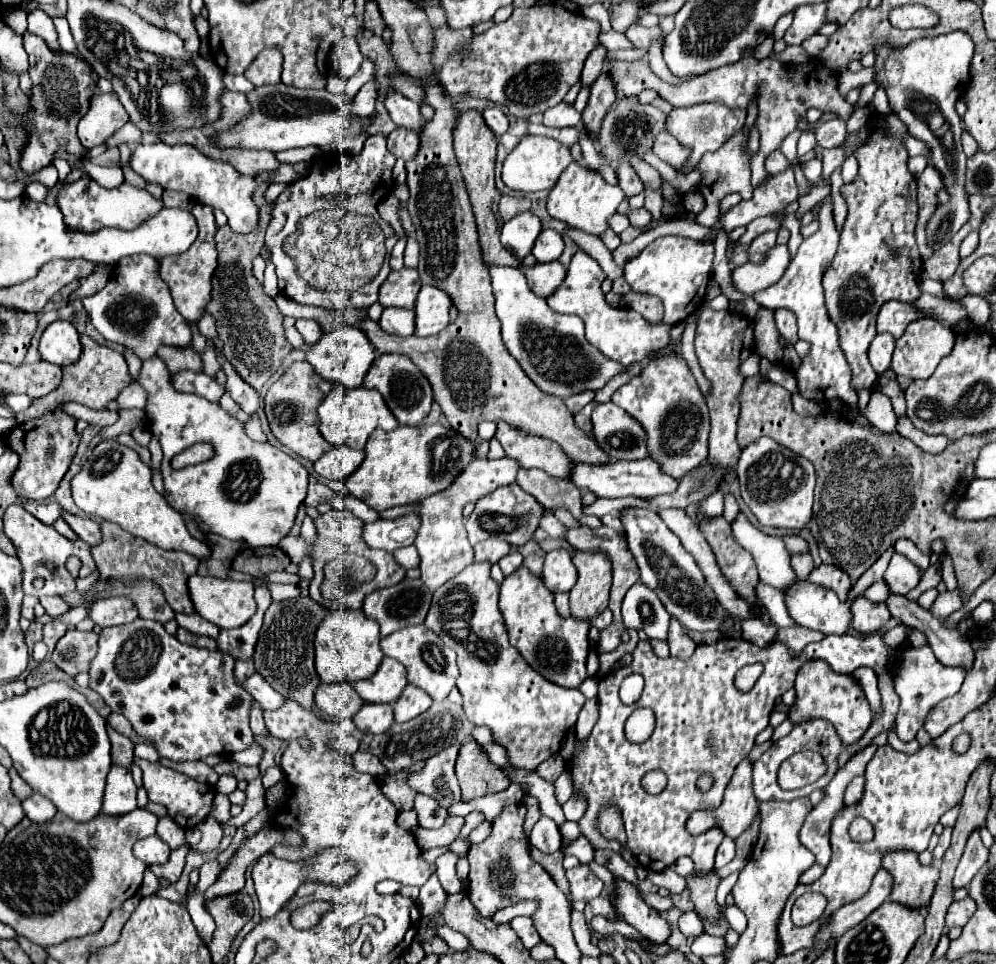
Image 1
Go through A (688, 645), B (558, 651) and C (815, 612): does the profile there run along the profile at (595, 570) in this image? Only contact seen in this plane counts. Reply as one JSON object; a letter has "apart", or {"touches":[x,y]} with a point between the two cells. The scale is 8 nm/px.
{"A":"apart","B":{"touches":[579,618]},"C":"apart"}

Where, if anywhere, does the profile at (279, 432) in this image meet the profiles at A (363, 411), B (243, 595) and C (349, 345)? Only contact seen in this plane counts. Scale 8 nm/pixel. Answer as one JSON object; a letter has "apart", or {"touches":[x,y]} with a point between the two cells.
{"A":{"touches":[319,417]},"B":"apart","C":{"touches":[317,373]}}

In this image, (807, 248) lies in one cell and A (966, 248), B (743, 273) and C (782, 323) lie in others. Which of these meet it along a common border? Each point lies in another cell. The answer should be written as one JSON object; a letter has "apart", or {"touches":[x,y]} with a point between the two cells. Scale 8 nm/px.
{"A":"apart","B":{"touches":[776,282]},"C":{"touches":[795,318]}}

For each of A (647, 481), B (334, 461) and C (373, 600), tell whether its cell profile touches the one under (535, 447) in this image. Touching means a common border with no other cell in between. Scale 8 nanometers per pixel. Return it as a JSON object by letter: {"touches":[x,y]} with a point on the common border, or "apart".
{"A":{"touches":[568,470]},"B":"apart","C":"apart"}

